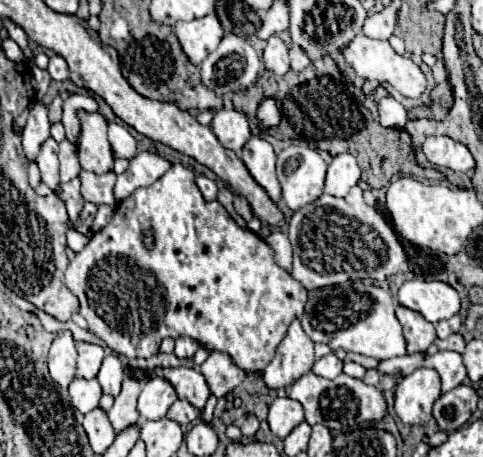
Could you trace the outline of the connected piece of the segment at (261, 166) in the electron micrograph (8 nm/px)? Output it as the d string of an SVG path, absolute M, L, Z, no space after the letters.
M251 136L251 140L243 146L241 154L243 164L247 166L253 180L267 192L271 202L281 202L281 186L275 176L275 152L267 140Z

